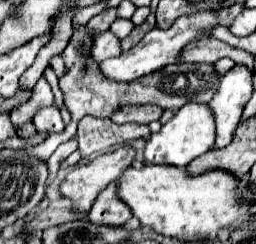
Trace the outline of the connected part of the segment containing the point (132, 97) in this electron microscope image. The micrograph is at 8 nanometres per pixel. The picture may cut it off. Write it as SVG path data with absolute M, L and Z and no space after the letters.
M81 26L73 34L71 42L67 44L67 48L61 56L67 64L67 74L59 80L59 88L63 92L65 106L69 108L73 120L59 135L51 133L44 142L26 150L31 156L45 162L61 143L76 136L78 122L83 116L109 118L109 116L113 116L113 112L117 112L119 108L123 108L127 104L155 104L155 106L161 106L163 110L167 110L167 108L179 110L181 106L185 106L189 102L209 104L209 100L213 98L213 92L217 92L217 84L219 84L219 76L217 76L213 64L173 64L173 66L165 66L163 70L151 72L149 76L143 76L141 80L135 80L129 84L109 82L109 80L101 78L101 74L97 72L99 64L95 64L91 60L91 36L85 34L85 26Z

